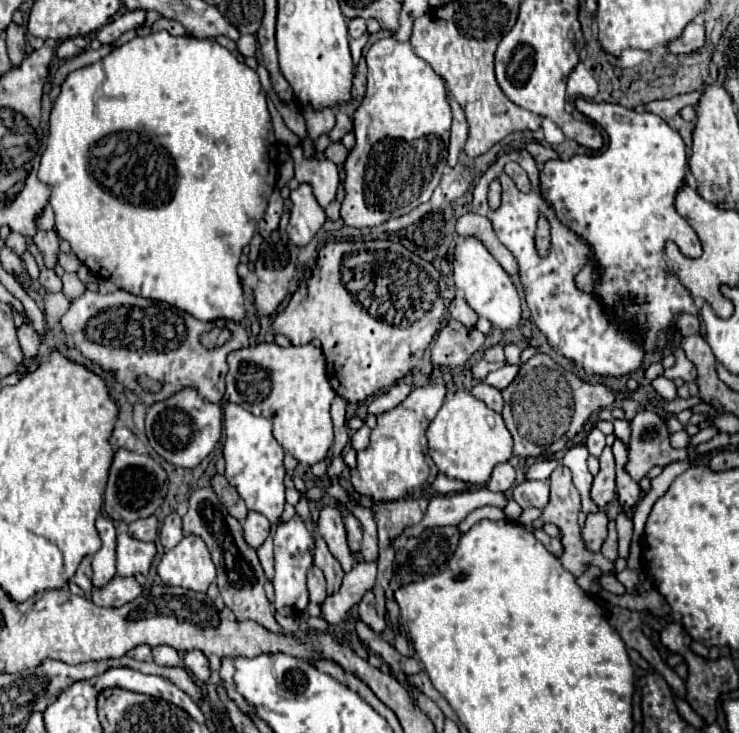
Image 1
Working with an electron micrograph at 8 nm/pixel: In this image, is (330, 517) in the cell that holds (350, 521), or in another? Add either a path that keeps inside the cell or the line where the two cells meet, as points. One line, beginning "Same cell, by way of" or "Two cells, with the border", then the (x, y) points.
Two cells, with the border (344, 518), (344, 526), (346, 529), (348, 546), (349, 549), (352, 551), (352, 554), (356, 556)

